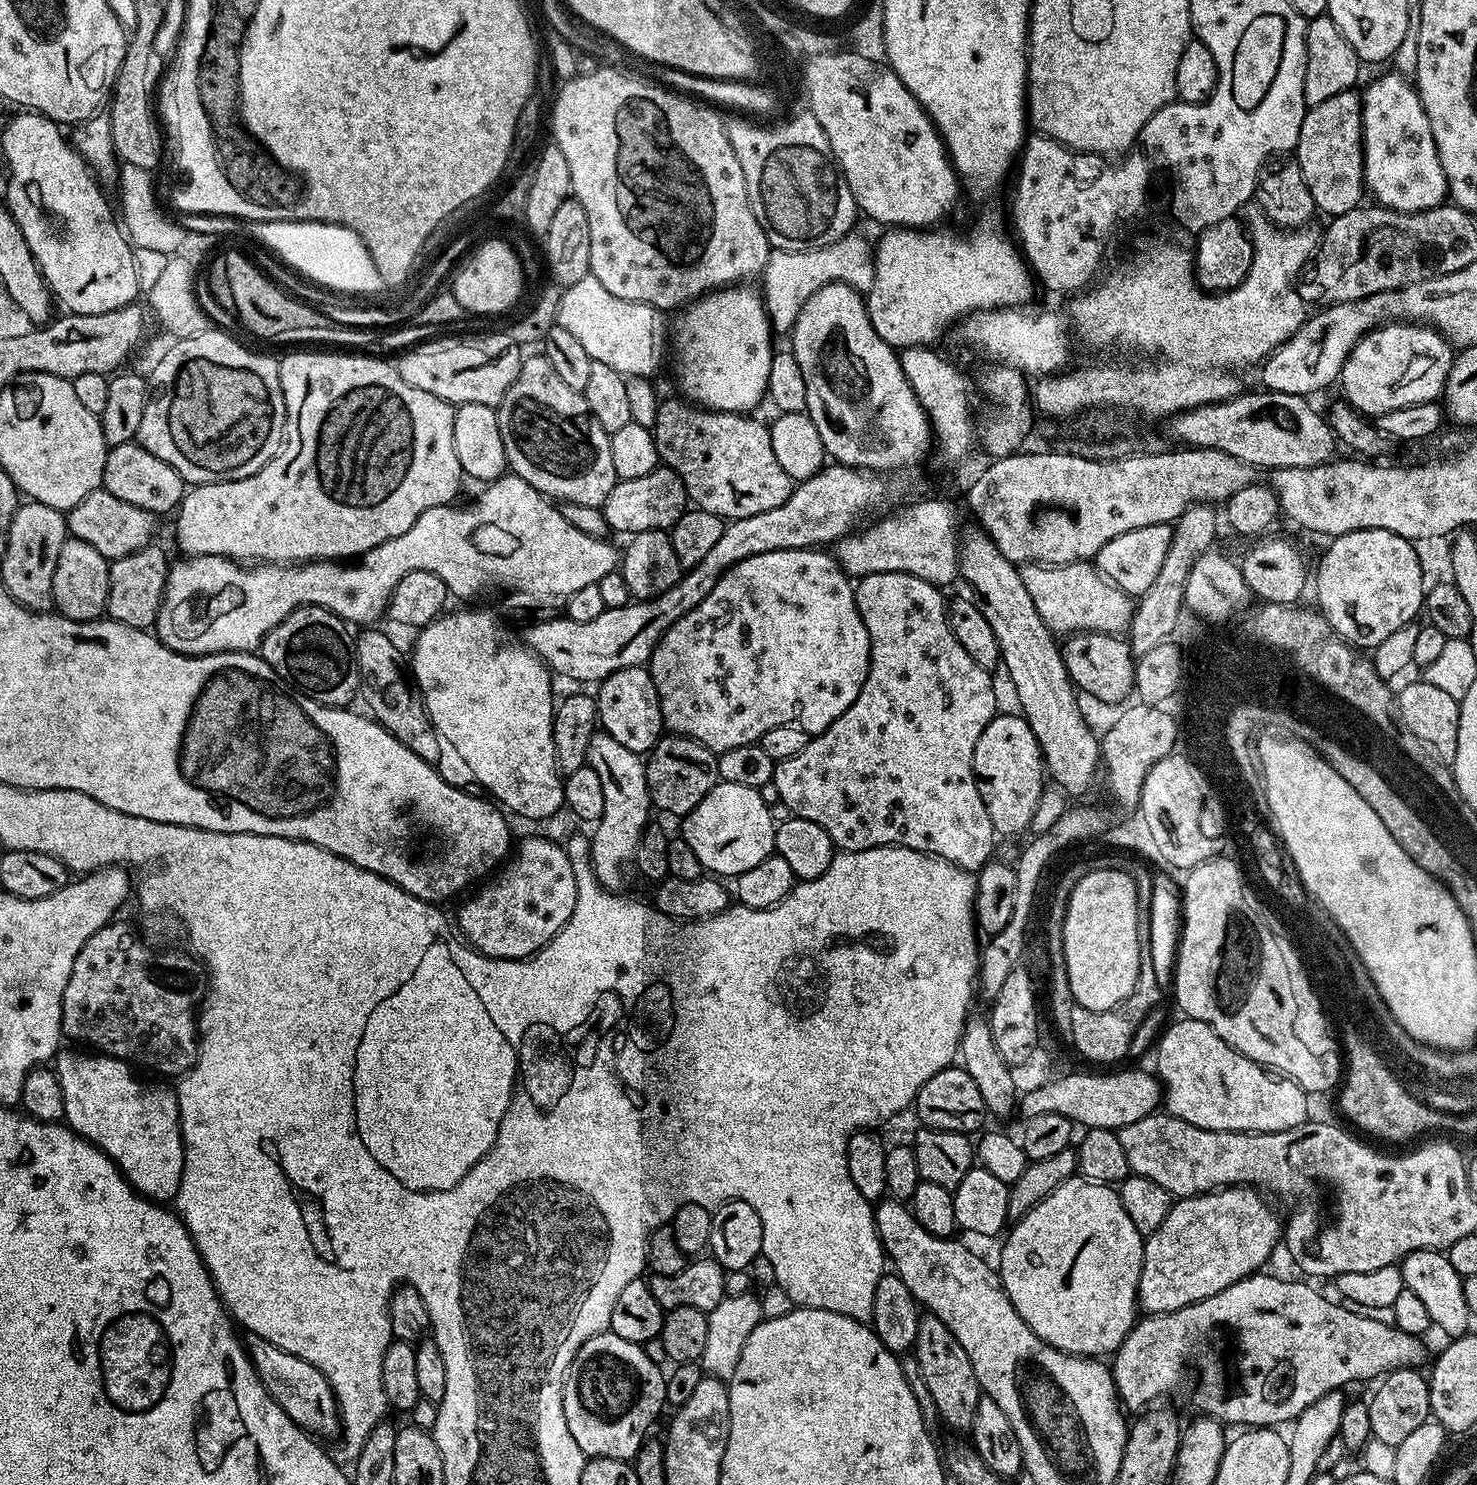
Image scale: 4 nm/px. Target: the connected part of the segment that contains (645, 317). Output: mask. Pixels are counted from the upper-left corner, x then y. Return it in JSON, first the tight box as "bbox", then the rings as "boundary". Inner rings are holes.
{"bbox":[556,274,666,378],"boundary":[[[589,274],[561,291],[556,322],[582,342],[592,360],[614,366],[625,378],[652,378],[664,356],[666,360],[666,332],[664,336],[664,320],[660,316],[661,309],[618,298]]]}

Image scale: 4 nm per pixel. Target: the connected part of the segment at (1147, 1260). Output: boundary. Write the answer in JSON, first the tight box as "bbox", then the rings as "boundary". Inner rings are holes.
{"bbox":[1136,1186,1282,1313],"boundary":[[[1248,1186],[1221,1188],[1199,1196],[1180,1198],[1169,1207],[1166,1218],[1144,1242],[1144,1265],[1136,1291],[1145,1313],[1176,1312],[1226,1290],[1245,1276],[1259,1273],[1282,1240],[1282,1220],[1264,1205],[1265,1197]]]}

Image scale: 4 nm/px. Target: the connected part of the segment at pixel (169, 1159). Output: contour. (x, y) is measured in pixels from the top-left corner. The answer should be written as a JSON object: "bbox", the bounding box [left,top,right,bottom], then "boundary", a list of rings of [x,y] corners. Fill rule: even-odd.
{"bbox":[54,1050,184,1202],"boundary":[[[76,1050],[80,1052],[61,1051],[54,1060],[54,1071],[58,1082],[62,1086],[62,1094],[64,1095],[64,1120],[67,1127],[78,1133],[83,1140],[89,1140],[93,1146],[105,1152],[110,1159],[116,1163],[125,1180],[140,1193],[141,1196],[147,1196],[153,1202],[172,1202],[175,1201],[176,1191],[182,1182],[182,1174],[184,1173],[184,1137],[180,1134],[180,1103],[176,1101],[176,1093],[170,1087],[159,1088],[156,1084],[143,1084],[142,1081],[136,1080],[137,1073],[130,1067],[129,1061],[115,1060],[113,1056],[105,1056],[103,1054],[93,1054],[88,1050]]]}

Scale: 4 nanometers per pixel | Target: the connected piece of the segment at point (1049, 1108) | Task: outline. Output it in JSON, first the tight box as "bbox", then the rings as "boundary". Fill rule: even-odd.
{"bbox":[1018,1070,1162,1130],"boundary":[[[1104,1070],[1101,1076],[1091,1076],[1088,1072],[1072,1072],[1069,1076],[1053,1079],[1046,1086],[1042,1086],[1038,1090],[1030,1090],[1023,1093],[1018,1100],[1018,1112],[1021,1117],[1037,1116],[1038,1114],[1046,1114],[1047,1112],[1057,1112],[1062,1114],[1073,1125],[1080,1126],[1084,1124],[1085,1129],[1090,1128],[1110,1128],[1119,1130],[1125,1124],[1130,1122],[1138,1122],[1138,1118],[1153,1115],[1157,1111],[1156,1108],[1162,1104],[1162,1084],[1159,1079],[1151,1071],[1148,1072],[1112,1072],[1116,1070]]]}

